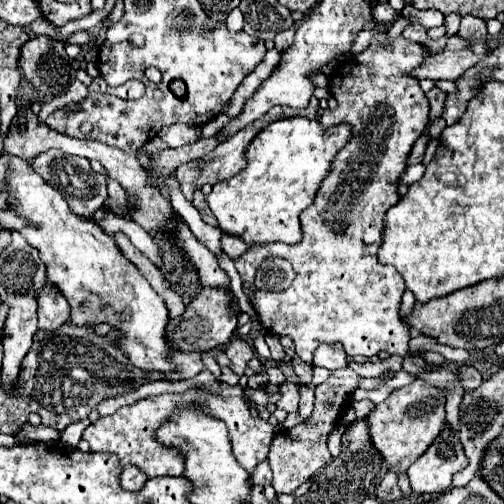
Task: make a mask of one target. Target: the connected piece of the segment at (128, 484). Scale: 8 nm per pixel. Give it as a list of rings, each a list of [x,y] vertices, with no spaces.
[[[128,464],[128,468],[122,470],[122,476],[120,476],[120,484],[124,490],[140,490],[148,476],[144,476],[144,472],[140,472],[140,468],[132,468],[132,464]]]

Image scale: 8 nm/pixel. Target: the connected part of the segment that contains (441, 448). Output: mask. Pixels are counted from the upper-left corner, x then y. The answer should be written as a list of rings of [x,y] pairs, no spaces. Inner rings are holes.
[[[448,424],[444,432],[428,446],[428,450],[408,468],[408,478],[414,494],[442,494],[452,488],[454,472],[468,466],[458,432]]]

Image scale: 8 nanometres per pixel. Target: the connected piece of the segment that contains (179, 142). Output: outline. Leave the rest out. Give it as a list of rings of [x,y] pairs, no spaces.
[[[172,124],[172,126],[164,126],[158,136],[170,146],[170,148],[178,148],[186,144],[192,144],[201,138],[201,127],[192,126],[192,124]]]

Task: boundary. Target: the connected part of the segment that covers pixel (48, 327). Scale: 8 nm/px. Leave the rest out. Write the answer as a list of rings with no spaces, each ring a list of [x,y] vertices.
[[[48,284],[38,292],[38,328],[46,332],[60,330],[70,320],[70,304],[64,296]]]

